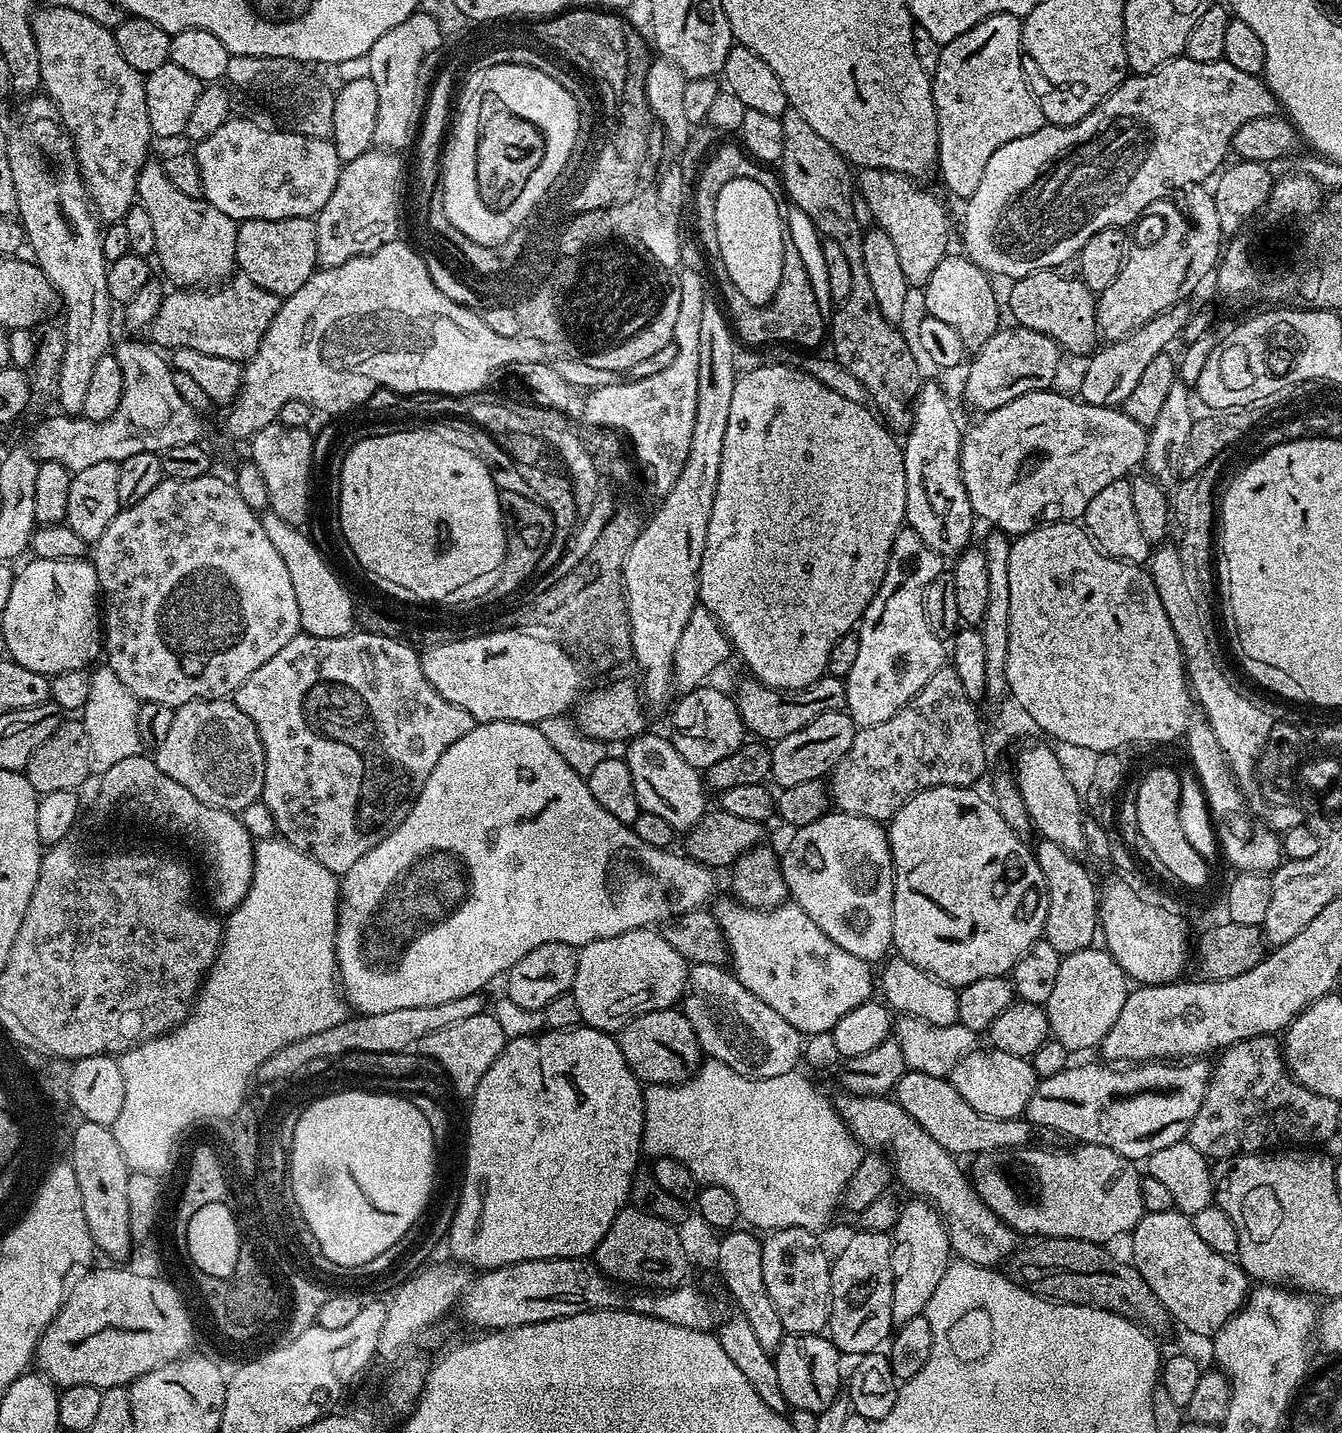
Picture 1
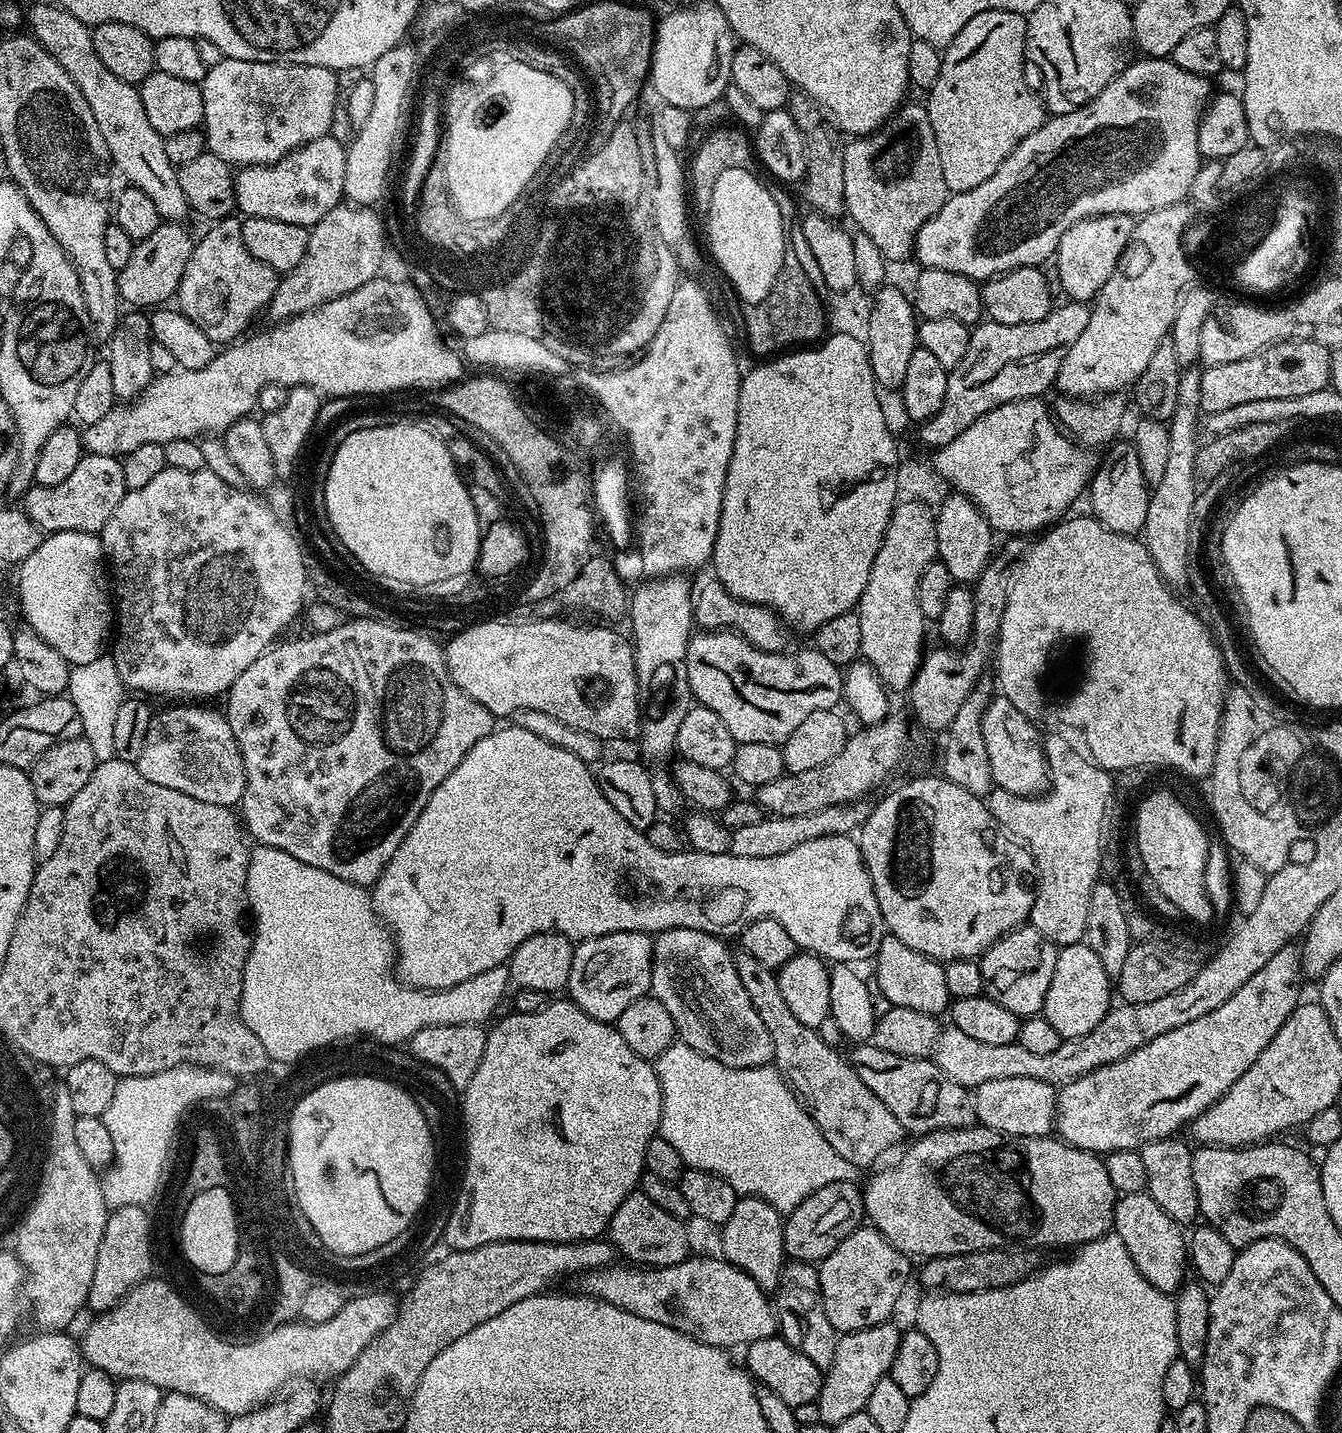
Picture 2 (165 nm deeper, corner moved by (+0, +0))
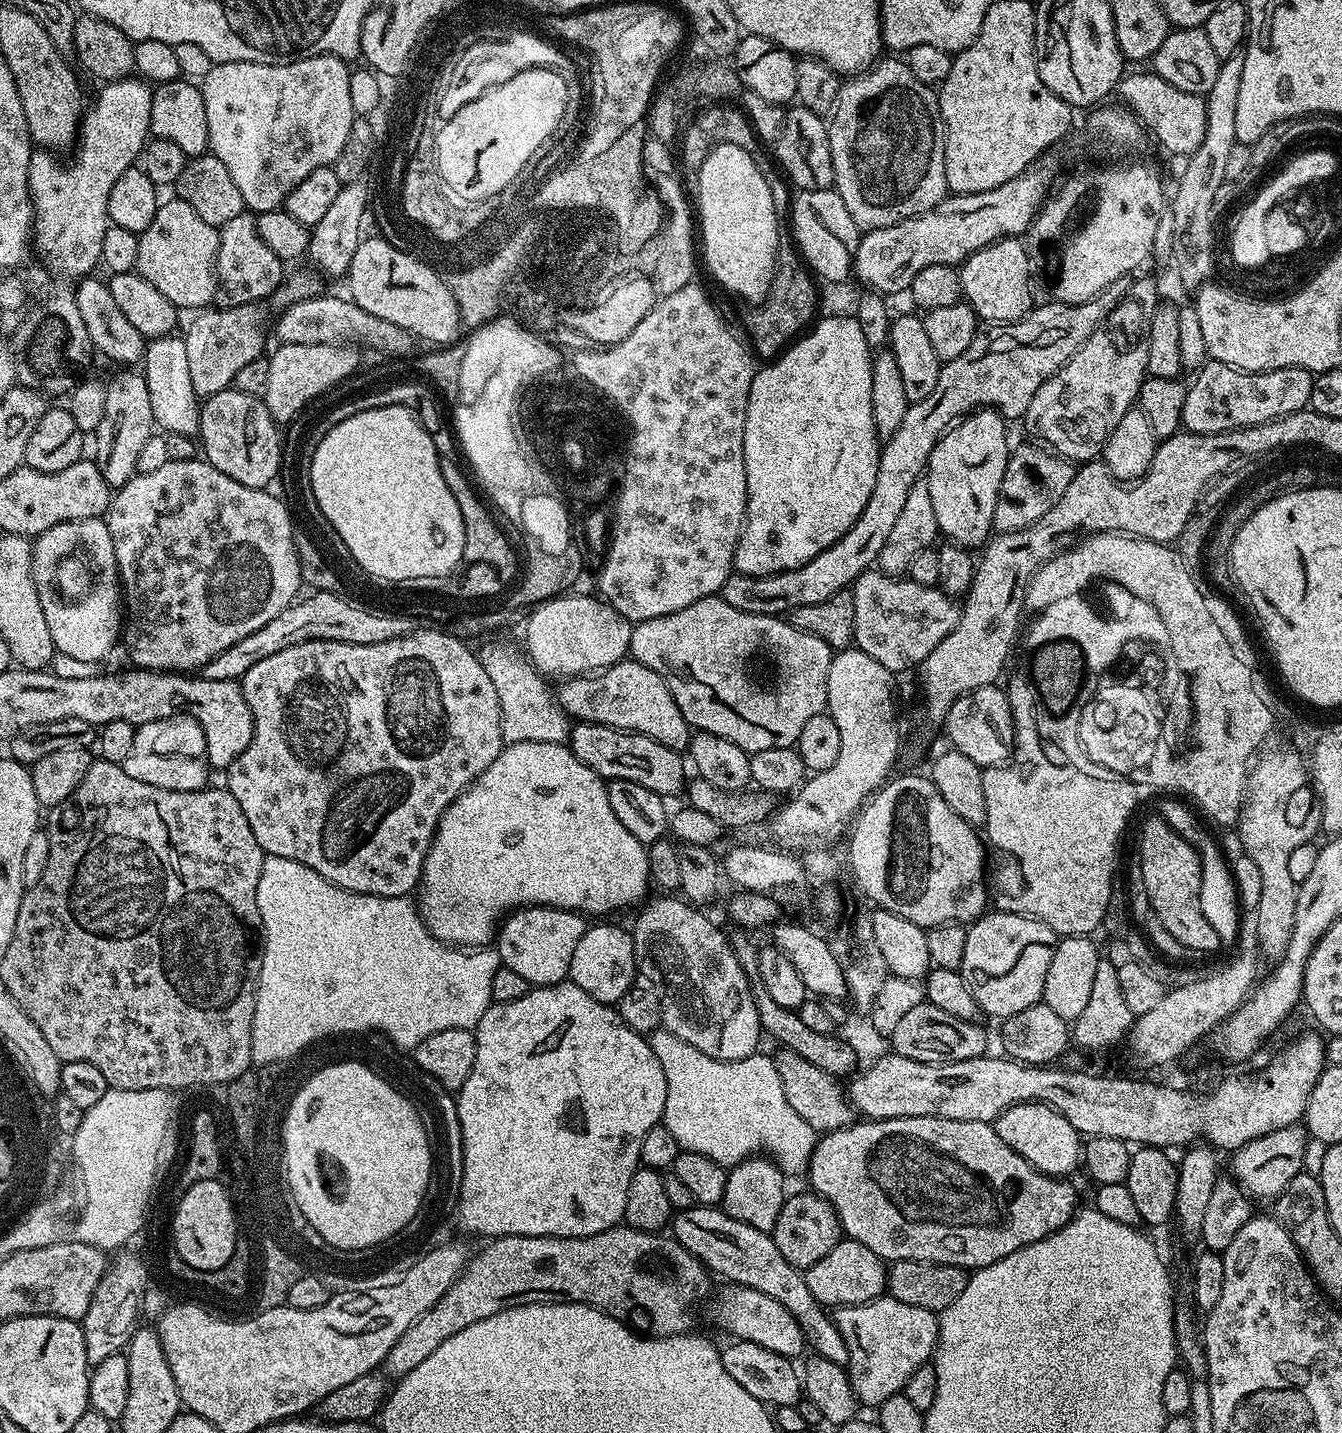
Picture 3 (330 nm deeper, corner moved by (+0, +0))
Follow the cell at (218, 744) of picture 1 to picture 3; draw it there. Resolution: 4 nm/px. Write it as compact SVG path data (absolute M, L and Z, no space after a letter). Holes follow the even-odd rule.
M183 714L139 725L132 749L126 754L122 767L130 778L150 782L150 786L162 786L162 790L193 792L209 787L210 765L206 759L206 738L202 734L202 726L198 726L193 716Z

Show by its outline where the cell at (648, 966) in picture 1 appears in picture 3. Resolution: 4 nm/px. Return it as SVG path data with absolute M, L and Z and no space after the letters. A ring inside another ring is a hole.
M604 922L593 923L596 924L593 928L592 925L585 927L582 938L578 938L578 946L574 946L574 958L570 958L568 976L571 983L577 984L582 990L586 990L586 994L590 994L590 998L603 1004L615 1005L628 992L632 986L632 981L638 975L634 942L632 941L632 933L627 927L619 928L616 924L600 923Z

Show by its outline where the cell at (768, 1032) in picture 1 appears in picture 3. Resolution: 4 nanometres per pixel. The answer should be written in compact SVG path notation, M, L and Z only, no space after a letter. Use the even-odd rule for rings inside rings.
M664 894L661 897L661 900L656 900L653 904L645 903L639 909L639 911L641 910L640 917L637 918L636 925L631 925L630 931L632 933L632 941L634 942L634 954L636 955L636 966L639 975L650 978L650 982L654 982L654 986L660 995L660 1019L663 1027L667 1028L669 1032L678 1034L678 1038L682 1038L682 1042L690 1042L690 1046L702 1050L702 1054L706 1054L710 1058L741 1060L742 1058L753 1055L759 1049L756 1047L760 1044L760 1036L762 1037L760 1019L758 1018L758 1006L752 997L750 977L742 970L738 958L734 958L731 939L726 935L726 932L724 936L723 930L704 913L707 911L701 910L699 907L689 904L687 900L677 898L672 894Z

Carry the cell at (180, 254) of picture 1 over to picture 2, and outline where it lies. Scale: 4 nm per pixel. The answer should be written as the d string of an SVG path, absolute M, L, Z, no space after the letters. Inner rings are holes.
M52 2L52 4L36 4L32 9L28 8L26 28L34 39L54 57L58 66L62 66L62 70L66 70L66 74L70 74L70 78L74 78L74 86L78 86L78 90L82 90L82 94L86 98L86 106L90 106L90 114L94 114L94 122L98 122L98 130L102 130L102 138L106 138L108 154L115 171L117 168L128 179L125 181L131 187L144 191L153 200L161 221L183 221L185 219L183 216L189 215L190 209L182 194L182 185L178 182L177 167L170 162L170 158L166 158L164 137L158 134L158 130L154 130L154 126L150 126L150 118L146 118L146 110L142 106L139 87L130 82L122 82L122 78L117 78L111 70L106 70L102 58L98 58L98 54L94 54L94 42L89 25L74 18L74 14L61 8L59 3Z

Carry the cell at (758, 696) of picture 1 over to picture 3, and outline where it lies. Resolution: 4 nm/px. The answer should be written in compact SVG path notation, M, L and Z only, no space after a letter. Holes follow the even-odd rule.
M719 594L702 598L674 614L633 623L628 651L631 659L654 670L666 682L689 729L730 738L734 746L742 746L749 754L793 747L802 726L828 707L827 678L834 649L822 638L798 630L787 619L738 610Z

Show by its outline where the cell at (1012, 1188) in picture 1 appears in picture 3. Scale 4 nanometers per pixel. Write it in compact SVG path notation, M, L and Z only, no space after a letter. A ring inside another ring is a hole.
M907 1116L906 1118L894 1118L893 1120L861 1119L853 1122L846 1128L839 1128L833 1132L825 1132L819 1137L812 1151L812 1157L808 1163L806 1179L809 1180L811 1191L821 1196L834 1210L840 1219L840 1227L843 1235L849 1240L862 1242L869 1250L874 1250L885 1262L894 1260L924 1260L928 1264L949 1264L965 1270L985 1268L1002 1258L1006 1254L1014 1254L1022 1246L1030 1246L1042 1238L1057 1232L1062 1226L1066 1226L1076 1215L1076 1188L1064 1178L1047 1176L1042 1174L1026 1158L1022 1158L1002 1138L998 1138L995 1127L989 1122L962 1122L950 1118L938 1118L937 1116Z

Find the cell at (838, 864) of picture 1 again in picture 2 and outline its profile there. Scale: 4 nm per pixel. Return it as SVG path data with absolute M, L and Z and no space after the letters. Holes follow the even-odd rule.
M519 726L497 727L490 734L486 734L486 738L478 741L466 754L466 758L458 762L458 766L454 766L451 774L436 787L434 794L430 794L430 802L426 802L422 814L418 814L418 822L410 826L406 838L402 838L402 846L394 850L394 858L390 858L380 877L371 885L370 895L374 910L384 921L384 927L391 931L392 939L396 941L394 971L397 977L407 987L429 988L432 992L458 986L458 982L466 982L478 974L486 974L486 970L507 965L514 950L518 950L518 946L526 942L526 938L543 932L560 932L573 942L593 940L615 932L655 934L675 928L702 930L724 938L727 937L727 932L743 932L745 926L753 924L755 920L771 918L786 926L786 934L794 938L797 949L810 952L825 961L841 964L852 964L857 962L856 960L871 961L886 935L882 910L874 894L872 879L867 866L864 865L859 843L851 835L814 838L774 858L742 858L732 855L731 851L722 854L702 854L695 850L663 852L655 846L650 846L647 835L641 829L630 826L630 822L626 822L626 818L622 818L622 814L618 814L618 810L614 810L614 806L606 802L606 794L602 794L589 765L574 758L570 750L562 750L562 746L554 746L546 742L546 738L538 738L538 734L530 734L530 730Z

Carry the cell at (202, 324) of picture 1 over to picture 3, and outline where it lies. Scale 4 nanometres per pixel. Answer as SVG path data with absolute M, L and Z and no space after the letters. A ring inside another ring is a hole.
M245 210L238 218L230 218L220 228L220 241L216 255L216 299L221 308L237 308L243 304L260 304L276 293L286 279L285 265L273 254L270 246L258 234L256 216Z

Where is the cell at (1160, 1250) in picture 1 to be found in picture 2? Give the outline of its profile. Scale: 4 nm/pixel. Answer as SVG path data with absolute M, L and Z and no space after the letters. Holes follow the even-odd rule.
M1147 1191L1138 1194L1123 1194L1116 1201L1116 1210L1112 1219L1115 1235L1122 1238L1130 1258L1134 1258L1134 1266L1158 1290L1169 1294L1179 1292L1190 1272L1188 1259L1188 1241L1185 1229L1166 1210L1154 1202Z

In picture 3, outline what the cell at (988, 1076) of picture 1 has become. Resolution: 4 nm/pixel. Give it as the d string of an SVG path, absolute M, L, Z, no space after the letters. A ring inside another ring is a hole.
M1035 1100L1025 1104L1012 1104L994 1122L998 1138L1010 1146L1030 1166L1037 1168L1042 1174L1057 1178L1071 1177L1075 1168L1082 1164L1082 1137L1079 1132L1058 1114L1049 1104L1037 1104Z

